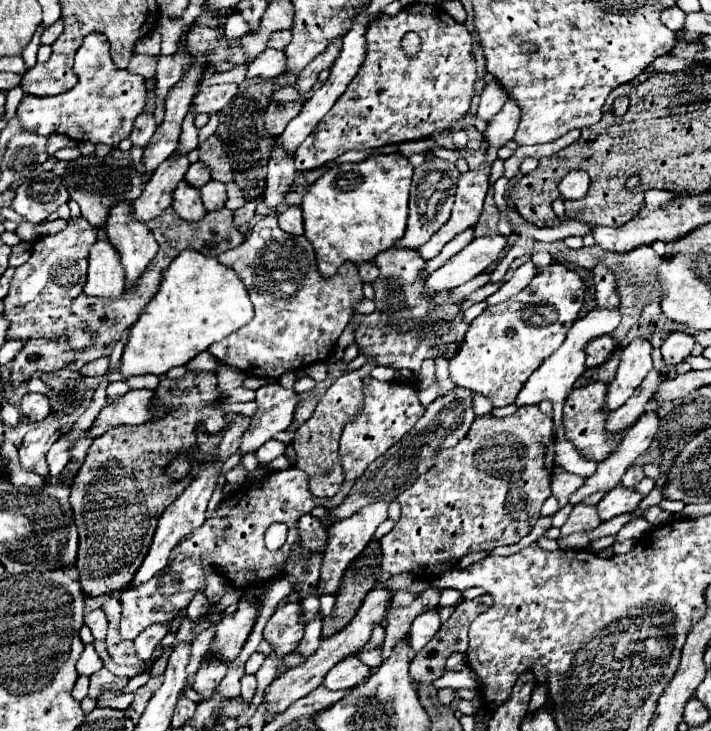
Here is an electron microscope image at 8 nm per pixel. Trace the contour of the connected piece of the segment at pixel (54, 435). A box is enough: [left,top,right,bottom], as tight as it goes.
[18,417,62,475]

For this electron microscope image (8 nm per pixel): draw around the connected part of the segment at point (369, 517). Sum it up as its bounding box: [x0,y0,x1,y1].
[318,503,388,595]

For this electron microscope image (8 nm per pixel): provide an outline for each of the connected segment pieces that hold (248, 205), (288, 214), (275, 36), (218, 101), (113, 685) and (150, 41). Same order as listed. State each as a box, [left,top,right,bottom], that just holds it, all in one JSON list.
[[234,195,262,227],[278,207,302,235],[268,31,290,49],[192,83,238,113],[88,669,128,701],[136,31,161,55]]

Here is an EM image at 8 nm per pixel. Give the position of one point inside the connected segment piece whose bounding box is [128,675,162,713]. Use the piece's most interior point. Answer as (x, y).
(141, 697)

